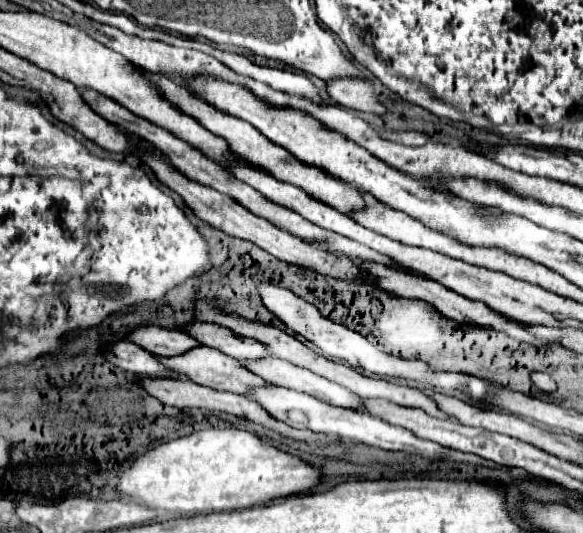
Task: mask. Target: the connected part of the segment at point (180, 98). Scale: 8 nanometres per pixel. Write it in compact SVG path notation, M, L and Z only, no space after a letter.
M145 72L145 76L149 76L149 80L153 80L153 84L157 84L157 88L165 88L165 92L169 92L169 96L173 96L173 100L177 100L179 108L187 114L187 116L195 116L197 122L201 122L203 128L209 128L209 132L221 136L229 148L233 148L233 152L237 152L241 158L249 160L251 164L255 166L261 166L265 168L267 172L271 172L277 180L283 180L283 182L289 182L305 192L309 192L309 196L337 208L339 212L351 212L351 210L359 210L361 206L365 206L365 200L363 200L363 194L357 192L357 188L353 186L345 186L337 180L333 180L331 176L327 176L321 168L315 168L315 166L307 166L307 164L301 164L297 158L291 156L291 152L287 152L285 148L273 144L271 140L265 140L265 136L261 136L261 132L257 132L257 128L253 128L251 124L245 124L245 120L237 120L235 116L229 116L217 108L213 108L211 104L203 102L201 98L193 96L189 90L185 90L183 86L179 84L173 84L171 80L165 80L165 76L153 76L153 72Z

